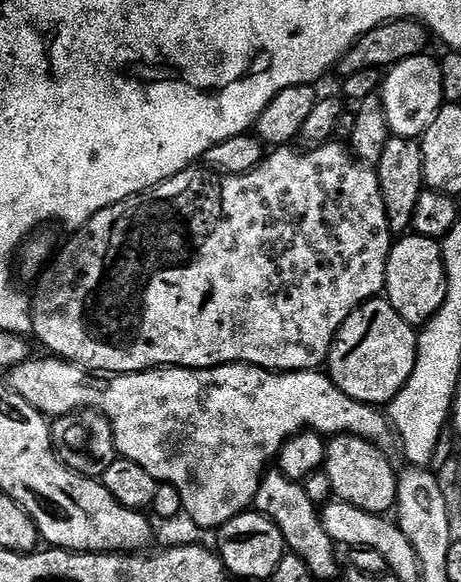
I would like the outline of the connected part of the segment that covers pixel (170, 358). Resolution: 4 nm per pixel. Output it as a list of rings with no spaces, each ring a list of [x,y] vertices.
[[[330,140],[322,146],[293,149],[292,145],[270,149],[265,159],[245,174],[190,168],[91,216],[91,220],[68,235],[69,243],[61,251],[56,251],[55,257],[36,279],[38,282],[33,294],[31,290],[32,337],[37,337],[49,349],[46,351],[50,355],[64,358],[90,372],[102,370],[105,376],[140,374],[142,370],[154,368],[214,370],[216,366],[229,366],[233,362],[282,372],[324,367],[347,316],[384,291],[389,249],[393,247],[395,238],[389,233],[387,212],[383,208],[377,172],[372,165],[358,162],[348,145],[337,140]]]

